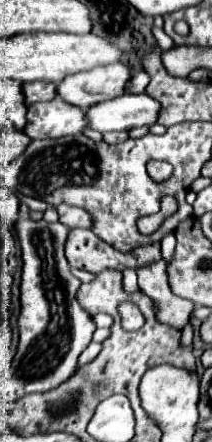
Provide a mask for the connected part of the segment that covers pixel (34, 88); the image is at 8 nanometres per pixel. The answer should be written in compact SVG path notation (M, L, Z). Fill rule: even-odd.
M43 81L23 83L23 93L27 97L27 105L37 103L37 101L51 101L57 97L57 85L55 83L43 83Z

